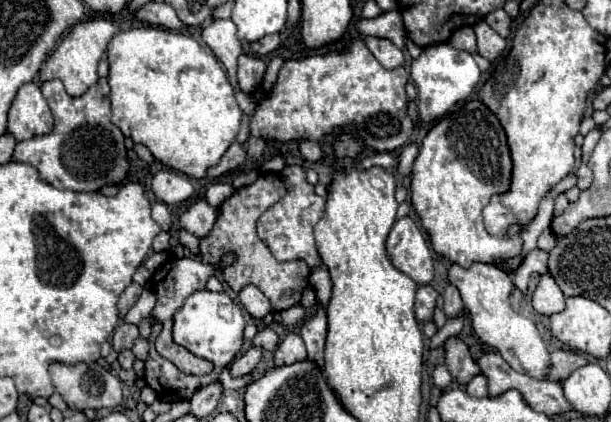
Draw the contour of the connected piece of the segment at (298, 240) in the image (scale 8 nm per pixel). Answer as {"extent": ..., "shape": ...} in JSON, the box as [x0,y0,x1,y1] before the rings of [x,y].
{"extent":[258,166,324,270],"shape":[[[286,166],[282,172],[288,194],[270,206],[258,220],[258,236],[268,244],[270,252],[278,260],[304,260],[310,270],[316,270],[322,262],[314,246],[314,226],[324,214],[324,198],[314,194],[314,186],[306,182],[306,174],[300,166]]]}

